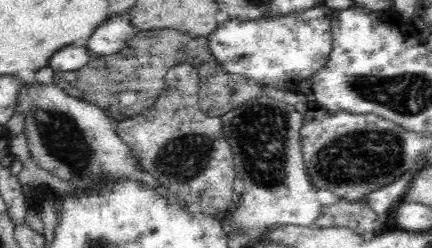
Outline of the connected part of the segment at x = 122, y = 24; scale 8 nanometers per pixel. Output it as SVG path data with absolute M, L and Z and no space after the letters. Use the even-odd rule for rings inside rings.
M114 17L108 19L87 42L87 47L93 54L110 55L120 51L131 40L138 30L130 19Z

